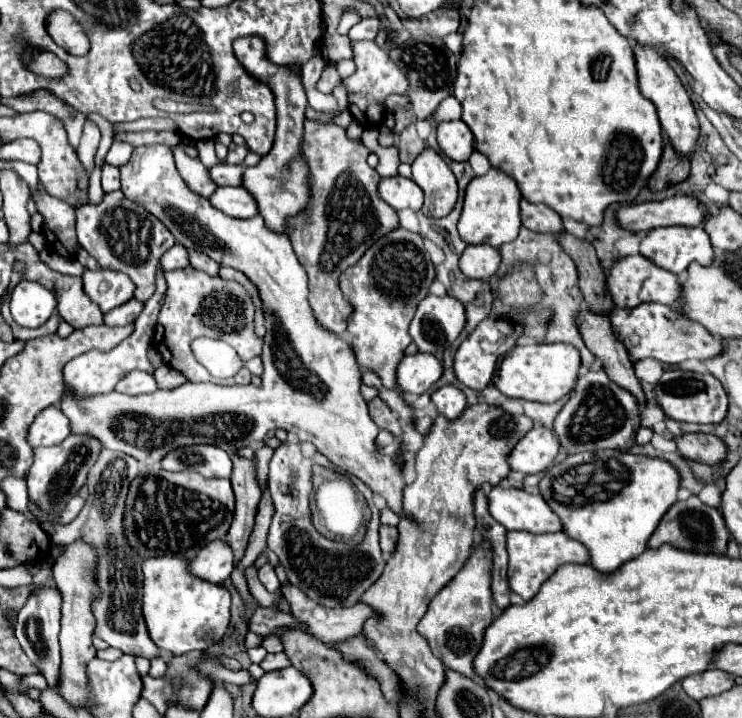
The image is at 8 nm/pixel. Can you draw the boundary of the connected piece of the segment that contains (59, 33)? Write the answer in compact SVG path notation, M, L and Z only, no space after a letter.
M54 9L46 17L46 31L54 39L54 43L70 55L83 56L90 49L90 41L82 25L68 11Z

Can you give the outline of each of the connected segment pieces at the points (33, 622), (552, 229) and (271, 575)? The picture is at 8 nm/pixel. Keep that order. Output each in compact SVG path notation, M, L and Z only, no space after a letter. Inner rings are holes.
M38 587L38 591L28 599L28 603L18 613L18 623L16 623L16 639L20 641L26 655L42 669L50 687L56 687L58 667L60 667L60 643L58 643L60 603L62 603L62 599L60 599L58 589Z
M522 199L522 225L530 231L538 231L538 233L550 233L550 235L560 235L564 233L564 225L562 219L556 211L552 211L548 205L544 203L528 203L526 199Z
M265 564L258 569L258 578L269 592L274 592L278 587L280 587L277 575L269 564Z

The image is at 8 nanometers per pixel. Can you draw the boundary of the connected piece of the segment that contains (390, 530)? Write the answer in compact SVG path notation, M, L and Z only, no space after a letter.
M382 525L382 527L380 527L380 547L382 547L382 553L384 553L386 559L394 553L396 541L398 541L398 529L396 529L396 527L386 527L386 525Z

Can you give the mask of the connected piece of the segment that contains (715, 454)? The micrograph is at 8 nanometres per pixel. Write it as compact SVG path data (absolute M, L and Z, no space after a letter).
M684 433L680 437L674 437L678 453L684 459L690 461L700 461L700 463L720 463L726 457L726 447L724 443L714 437L714 435L706 435L706 433Z

